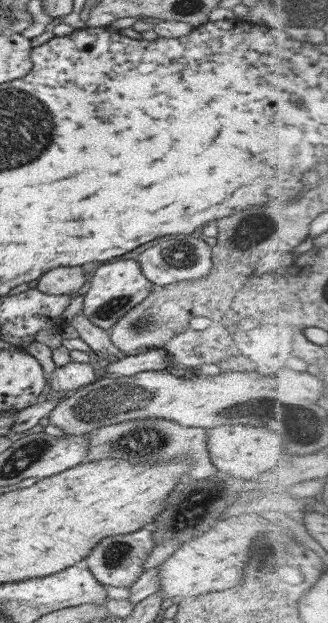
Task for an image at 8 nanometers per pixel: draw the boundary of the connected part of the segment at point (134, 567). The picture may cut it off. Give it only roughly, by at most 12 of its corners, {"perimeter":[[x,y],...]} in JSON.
{"perimeter":[[147,529],[101,539],[84,561],[99,584],[129,589],[151,553]]}

